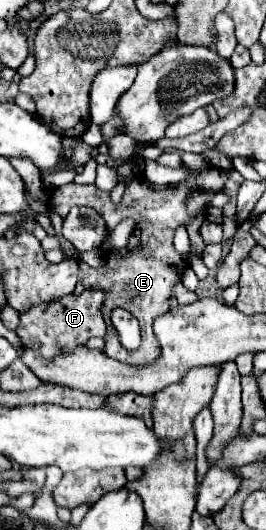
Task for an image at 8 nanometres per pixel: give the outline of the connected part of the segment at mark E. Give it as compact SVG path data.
M205 167L205 169L199 171L199 177L189 177L187 181L181 181L179 185L167 185L167 187L143 187L143 183L141 183L141 181L137 183L135 177L133 177L133 181L129 181L129 187L127 187L125 193L131 193L135 201L133 201L133 203L121 201L121 205L113 205L111 199L109 199L109 193L99 191L95 185L67 183L67 185L55 187L55 189L51 191L51 209L57 211L61 217L65 217L71 207L75 207L75 205L81 207L81 205L83 205L83 207L93 207L93 209L107 221L109 231L111 231L123 217L141 217L141 219L147 221L145 227L143 227L143 225L137 225L135 231L131 233L129 245L125 247L125 251L129 251L127 257L107 259L107 263L105 263L103 267L99 267L99 269L79 269L79 281L77 281L75 293L81 293L81 291L85 291L87 287L99 287L99 289L103 289L103 291L107 293L105 305L103 305L103 313L111 313L113 307L121 307L121 309L127 309L127 311L139 321L139 325L141 325L141 339L143 339L143 341L141 341L141 347L135 349L135 351L129 351L129 349L123 349L123 345L119 345L119 335L115 333L115 327L111 325L111 319L105 319L105 321L107 321L107 335L105 335L105 349L103 349L103 353L107 353L109 357L113 357L113 359L117 359L117 361L121 361L121 363L127 363L127 365L145 365L145 363L151 363L151 361L157 361L157 359L159 359L159 341L157 341L157 337L155 337L155 333L153 333L153 321L155 321L153 313L155 313L155 309L163 309L163 307L157 307L157 305L161 305L161 299L169 299L169 291L173 289L173 285L175 285L177 281L181 281L183 271L189 267L189 261L191 261L191 253L189 253L189 255L179 255L179 253L173 249L173 233L175 233L175 229L177 229L179 225L187 225L187 231L189 231L189 237L191 237L191 245L197 247L199 253L203 251L203 239L201 239L201 235L199 235L199 227L201 227L201 223L205 221L205 215L199 215L199 217L195 217L195 219L189 217L189 213L187 213L187 209L185 209L185 195L187 195L187 191L189 191L191 187L195 187L195 185L197 185L197 187L203 187L203 189L223 189L225 179L227 179L225 171L219 171L219 169L215 169L215 167Z

